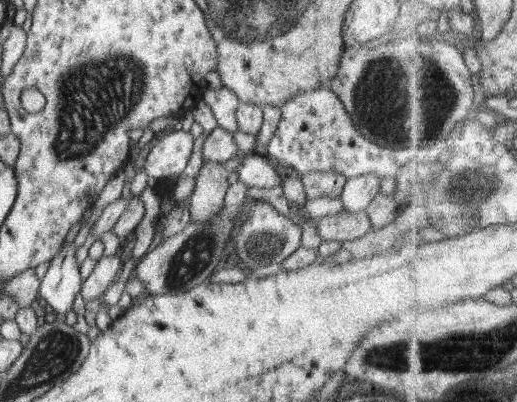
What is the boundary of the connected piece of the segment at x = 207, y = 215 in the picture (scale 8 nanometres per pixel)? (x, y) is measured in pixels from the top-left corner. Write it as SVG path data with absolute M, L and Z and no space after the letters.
M203 158L202 165L188 208L192 223L208 224L224 208L225 191L230 184L224 163Z

